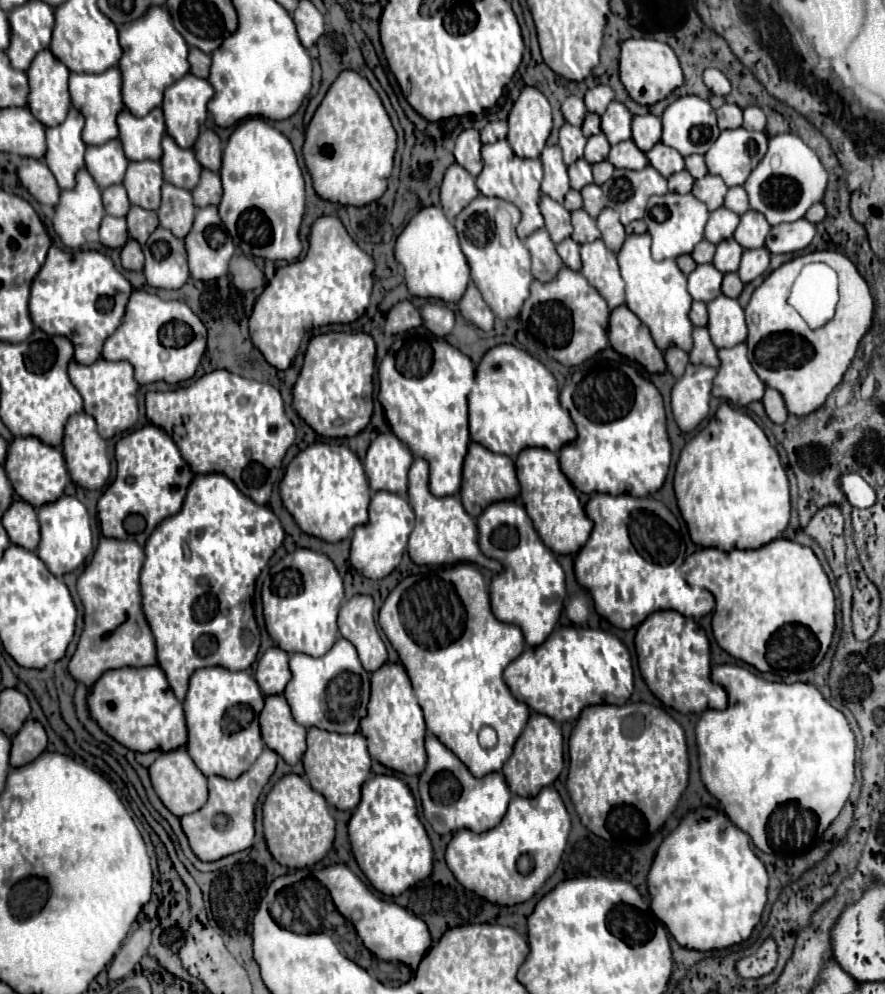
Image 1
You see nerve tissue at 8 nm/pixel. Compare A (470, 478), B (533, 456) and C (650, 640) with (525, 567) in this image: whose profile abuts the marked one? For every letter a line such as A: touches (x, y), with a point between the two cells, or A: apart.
A: touches (494, 503)
B: touches (535, 528)
C: apart

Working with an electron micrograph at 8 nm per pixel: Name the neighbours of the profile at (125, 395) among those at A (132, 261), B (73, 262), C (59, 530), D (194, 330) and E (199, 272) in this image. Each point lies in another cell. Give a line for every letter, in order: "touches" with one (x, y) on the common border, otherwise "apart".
A: apart
B: touches (86, 364)
C: apart
D: touches (125, 361)
E: apart

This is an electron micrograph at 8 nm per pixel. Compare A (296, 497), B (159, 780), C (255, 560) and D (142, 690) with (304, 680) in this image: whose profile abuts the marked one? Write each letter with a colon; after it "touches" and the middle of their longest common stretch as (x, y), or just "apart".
A: apart
B: apart
C: apart
D: apart

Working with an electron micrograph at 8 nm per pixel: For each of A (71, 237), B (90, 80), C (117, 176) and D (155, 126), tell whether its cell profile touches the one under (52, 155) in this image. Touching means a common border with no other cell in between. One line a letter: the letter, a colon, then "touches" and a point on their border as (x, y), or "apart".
A: touches (75, 181)
B: touches (83, 126)
C: touches (84, 157)
D: apart

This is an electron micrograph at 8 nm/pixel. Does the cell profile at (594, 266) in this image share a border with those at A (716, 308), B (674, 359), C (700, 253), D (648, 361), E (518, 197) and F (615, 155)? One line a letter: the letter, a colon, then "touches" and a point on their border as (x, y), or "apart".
A: apart
B: apart
C: apart
D: touches (617, 306)
E: apart
F: apart

